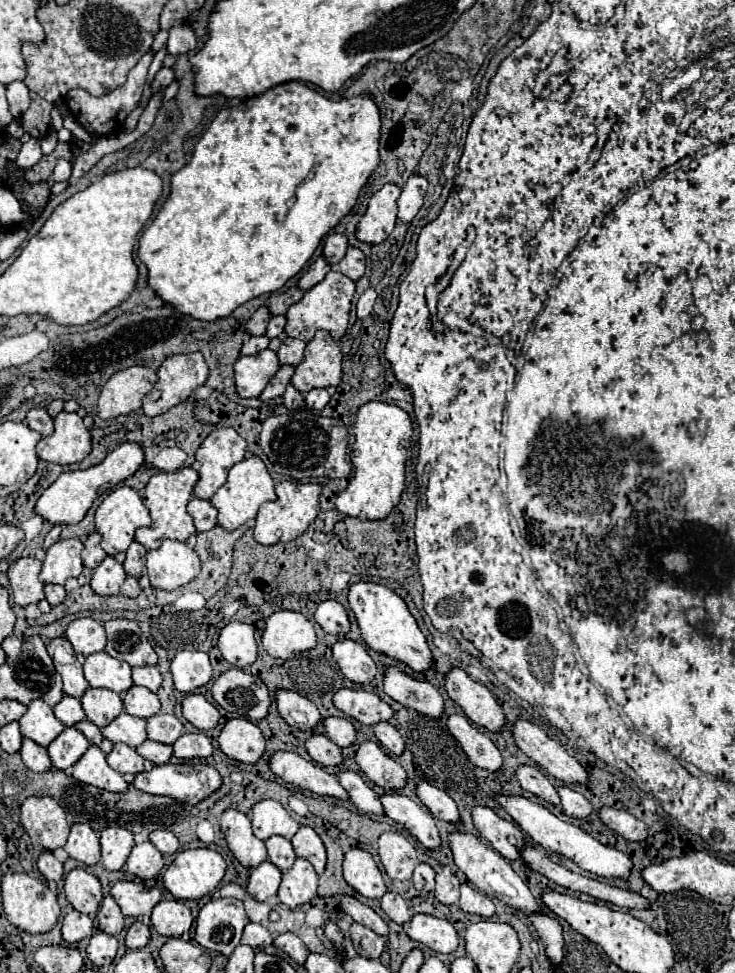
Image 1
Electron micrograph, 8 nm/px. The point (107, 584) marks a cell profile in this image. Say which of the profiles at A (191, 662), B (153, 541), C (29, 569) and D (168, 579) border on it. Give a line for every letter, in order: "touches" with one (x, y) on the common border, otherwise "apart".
A: apart
B: apart
C: apart
D: apart

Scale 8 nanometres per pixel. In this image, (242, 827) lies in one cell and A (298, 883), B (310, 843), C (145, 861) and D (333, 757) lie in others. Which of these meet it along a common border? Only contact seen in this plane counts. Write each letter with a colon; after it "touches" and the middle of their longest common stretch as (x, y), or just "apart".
A: apart
B: apart
C: apart
D: apart

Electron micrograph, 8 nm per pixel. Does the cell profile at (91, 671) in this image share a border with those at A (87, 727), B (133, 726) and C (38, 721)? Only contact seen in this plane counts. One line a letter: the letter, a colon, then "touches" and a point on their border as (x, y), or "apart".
A: apart
B: apart
C: apart

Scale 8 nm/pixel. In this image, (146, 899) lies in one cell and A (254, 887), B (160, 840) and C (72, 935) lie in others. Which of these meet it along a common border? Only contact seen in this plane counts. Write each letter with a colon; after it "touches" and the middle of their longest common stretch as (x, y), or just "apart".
A: apart
B: apart
C: apart

